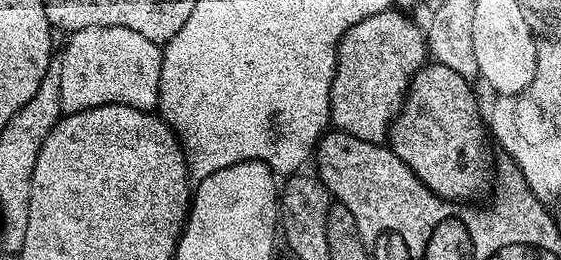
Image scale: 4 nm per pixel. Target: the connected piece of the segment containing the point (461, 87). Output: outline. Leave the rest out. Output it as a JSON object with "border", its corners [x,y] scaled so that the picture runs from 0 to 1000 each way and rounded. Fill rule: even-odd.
{"border":[[[763,238],[754,250],[752,269],[733,308],[733,338],[725,350],[725,373],[718,385],[718,415],[706,438],[704,465],[697,473],[693,512],[693,565],[701,592],[708,592],[708,608],[715,608],[715,623],[722,623],[722,638],[729,638],[729,654],[736,654],[736,669],[747,696],[763,723],[772,746],[779,746],[788,769],[809,769],[813,777],[847,777],[861,735],[873,727],[879,708],[879,612],[875,615],[875,585],[868,573],[868,538],[872,554],[872,508],[865,488],[865,462],[854,450],[854,400],[847,388],[847,354],[841,312],[822,300],[822,285],[800,269],[800,254],[786,254],[774,238]]]}

